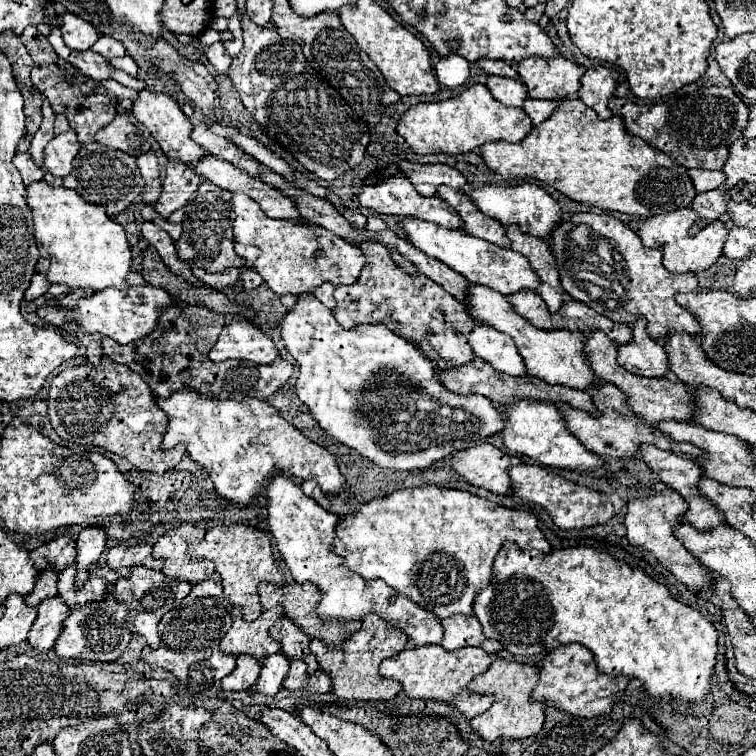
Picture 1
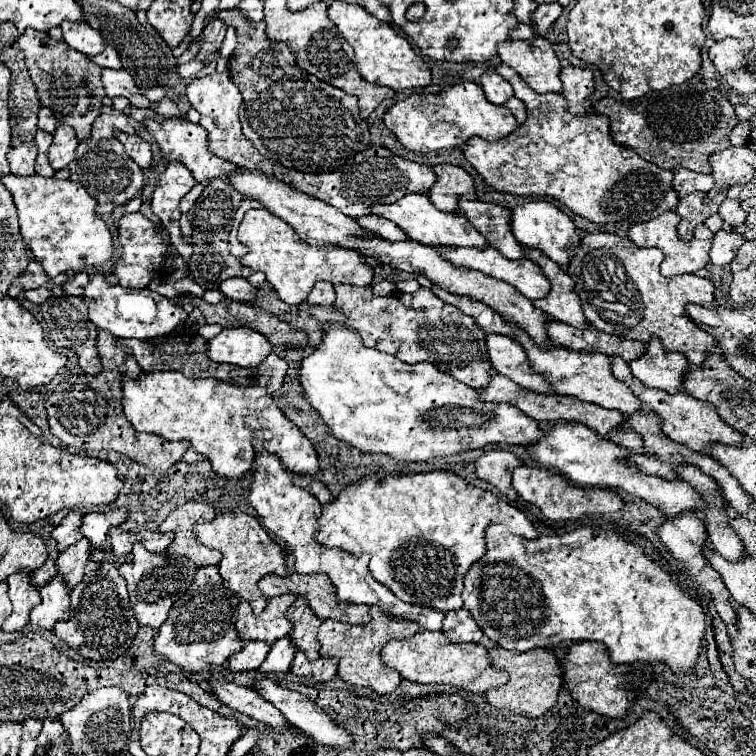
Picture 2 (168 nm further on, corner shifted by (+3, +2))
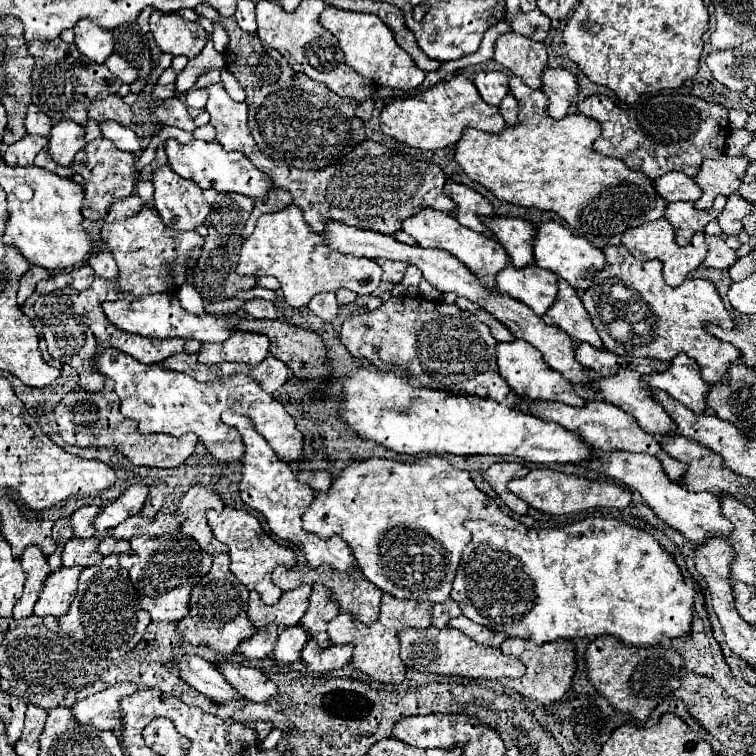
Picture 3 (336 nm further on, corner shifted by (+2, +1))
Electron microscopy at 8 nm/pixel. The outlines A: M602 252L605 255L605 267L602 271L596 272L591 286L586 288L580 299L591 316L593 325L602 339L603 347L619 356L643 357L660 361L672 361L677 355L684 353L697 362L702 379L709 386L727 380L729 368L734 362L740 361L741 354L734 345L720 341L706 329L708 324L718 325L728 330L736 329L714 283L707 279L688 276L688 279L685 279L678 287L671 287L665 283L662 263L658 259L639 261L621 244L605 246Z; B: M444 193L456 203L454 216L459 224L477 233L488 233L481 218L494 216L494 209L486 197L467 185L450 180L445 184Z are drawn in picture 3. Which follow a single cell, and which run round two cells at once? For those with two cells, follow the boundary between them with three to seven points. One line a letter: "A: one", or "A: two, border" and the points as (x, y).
A: one
B: one

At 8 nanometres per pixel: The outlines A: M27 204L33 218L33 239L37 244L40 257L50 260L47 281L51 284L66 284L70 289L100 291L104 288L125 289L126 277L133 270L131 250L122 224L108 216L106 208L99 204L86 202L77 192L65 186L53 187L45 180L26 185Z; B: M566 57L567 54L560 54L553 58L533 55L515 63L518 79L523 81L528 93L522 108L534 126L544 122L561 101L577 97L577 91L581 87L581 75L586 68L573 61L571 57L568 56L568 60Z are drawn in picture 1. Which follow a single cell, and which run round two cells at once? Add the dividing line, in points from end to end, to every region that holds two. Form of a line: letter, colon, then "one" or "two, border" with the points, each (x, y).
A: one
B: two, border (528, 97), (544, 100), (560, 101)

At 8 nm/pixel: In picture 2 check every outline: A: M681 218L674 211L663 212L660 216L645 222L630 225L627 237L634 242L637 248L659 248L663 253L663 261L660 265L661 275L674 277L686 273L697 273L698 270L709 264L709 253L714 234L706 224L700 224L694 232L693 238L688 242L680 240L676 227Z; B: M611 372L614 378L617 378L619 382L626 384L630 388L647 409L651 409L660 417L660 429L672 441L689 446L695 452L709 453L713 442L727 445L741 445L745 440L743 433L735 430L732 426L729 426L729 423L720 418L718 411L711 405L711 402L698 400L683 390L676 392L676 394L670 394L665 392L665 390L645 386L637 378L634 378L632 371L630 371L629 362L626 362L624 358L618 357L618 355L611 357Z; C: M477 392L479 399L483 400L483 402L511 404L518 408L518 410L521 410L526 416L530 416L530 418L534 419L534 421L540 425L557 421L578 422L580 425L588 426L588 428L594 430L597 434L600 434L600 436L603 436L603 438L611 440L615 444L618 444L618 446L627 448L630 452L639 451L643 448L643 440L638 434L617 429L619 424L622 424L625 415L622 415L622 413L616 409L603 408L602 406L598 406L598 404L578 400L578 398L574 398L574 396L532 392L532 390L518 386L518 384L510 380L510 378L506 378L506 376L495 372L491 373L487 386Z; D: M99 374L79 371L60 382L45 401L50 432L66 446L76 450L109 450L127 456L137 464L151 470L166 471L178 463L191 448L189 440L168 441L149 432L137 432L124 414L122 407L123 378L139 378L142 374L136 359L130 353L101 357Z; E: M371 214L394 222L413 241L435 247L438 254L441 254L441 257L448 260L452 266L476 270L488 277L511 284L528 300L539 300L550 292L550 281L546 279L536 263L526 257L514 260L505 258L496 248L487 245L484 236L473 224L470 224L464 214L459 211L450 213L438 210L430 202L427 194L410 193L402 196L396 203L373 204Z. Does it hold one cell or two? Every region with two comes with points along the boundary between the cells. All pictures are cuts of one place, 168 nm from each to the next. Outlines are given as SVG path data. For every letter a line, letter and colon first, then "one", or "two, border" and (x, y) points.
A: one
B: one
C: one
D: one
E: two, border (486, 245), (480, 248), (444, 244), (435, 247)

